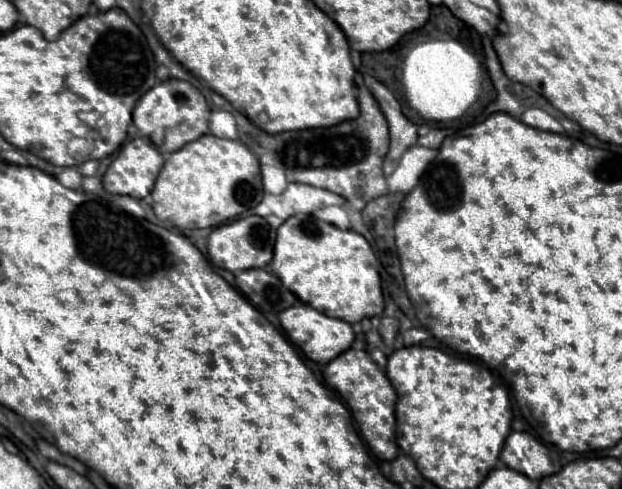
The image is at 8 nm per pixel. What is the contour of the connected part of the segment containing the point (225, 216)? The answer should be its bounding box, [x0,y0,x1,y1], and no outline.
[152,135,262,229]

